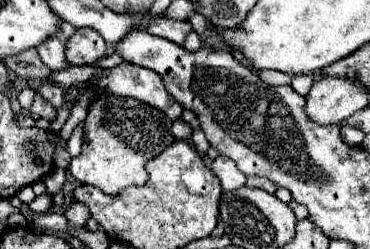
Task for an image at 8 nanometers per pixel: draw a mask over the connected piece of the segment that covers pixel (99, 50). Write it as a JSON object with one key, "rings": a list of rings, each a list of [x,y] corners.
{"rings":[[[83,27],[67,41],[65,55],[71,65],[93,65],[107,55],[107,45],[95,29]]]}

